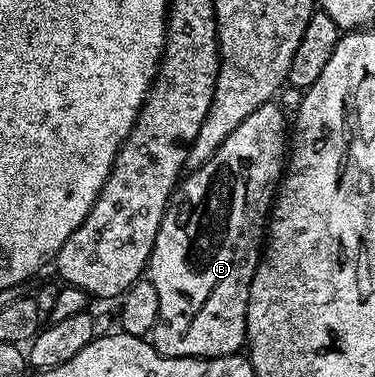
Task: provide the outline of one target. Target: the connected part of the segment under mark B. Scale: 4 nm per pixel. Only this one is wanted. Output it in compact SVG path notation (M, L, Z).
M274 101L266 102L261 104L261 108L257 108L257 112L245 116L245 120L241 120L241 124L237 124L234 132L225 136L221 148L217 148L217 152L213 152L213 156L209 156L209 160L205 164L201 164L201 168L190 171L180 181L167 211L163 213L149 263L149 277L153 288L157 288L157 300L159 301L159 315L155 321L155 326L151 329L149 341L154 346L155 351L162 354L164 358L216 358L226 354L237 354L244 349L247 341L249 288L253 284L253 276L259 266L261 251L265 245L265 219L271 213L277 187L285 173L285 159L289 154L289 118L283 115L281 107L275 105Z

